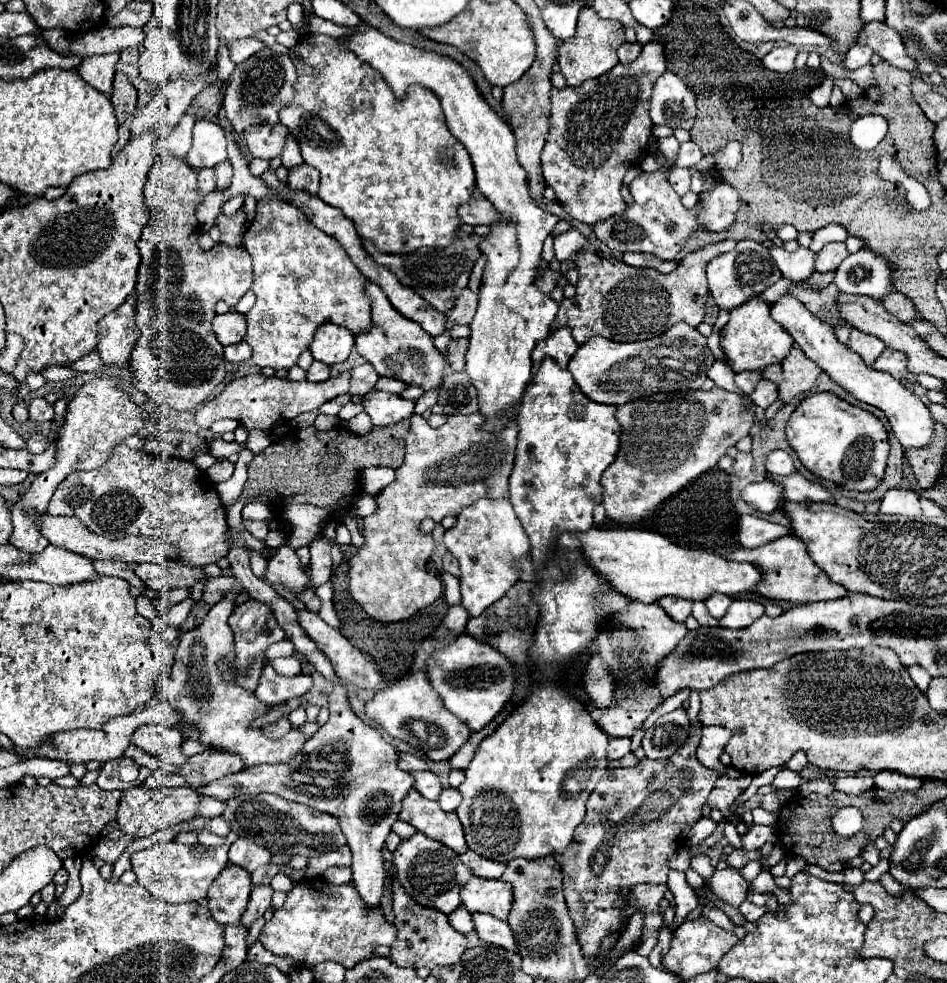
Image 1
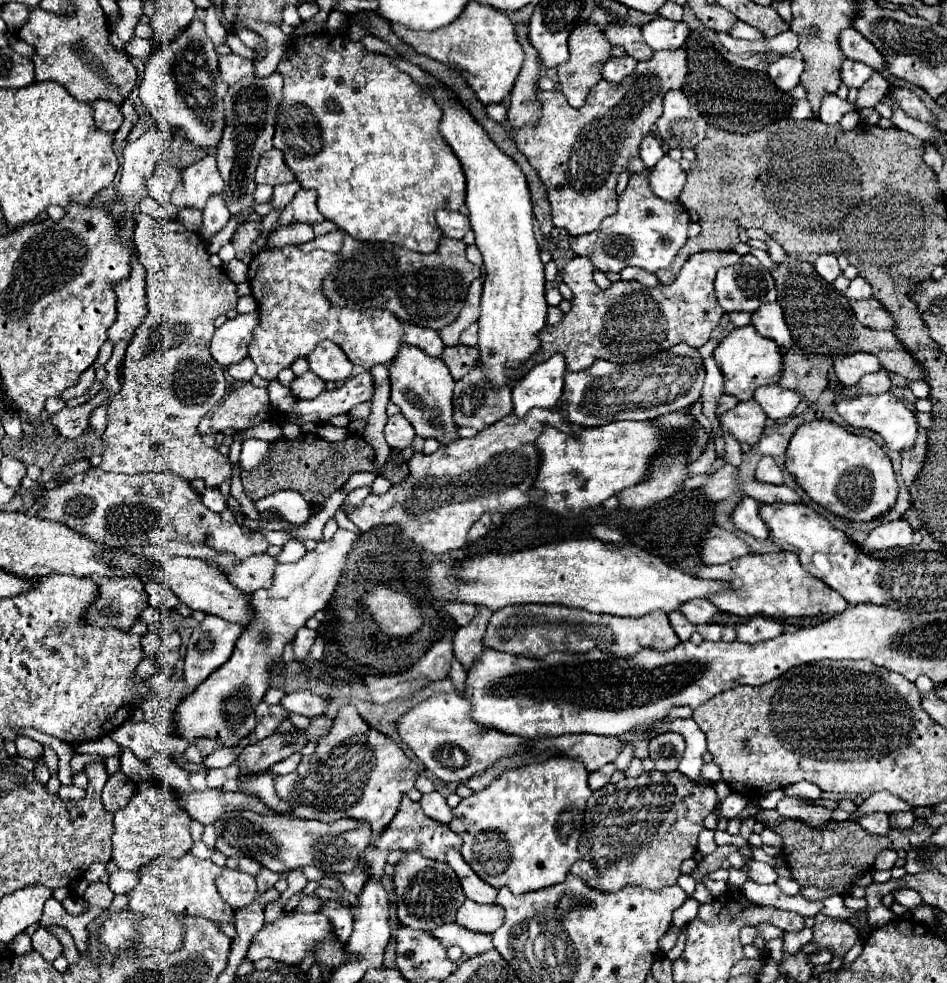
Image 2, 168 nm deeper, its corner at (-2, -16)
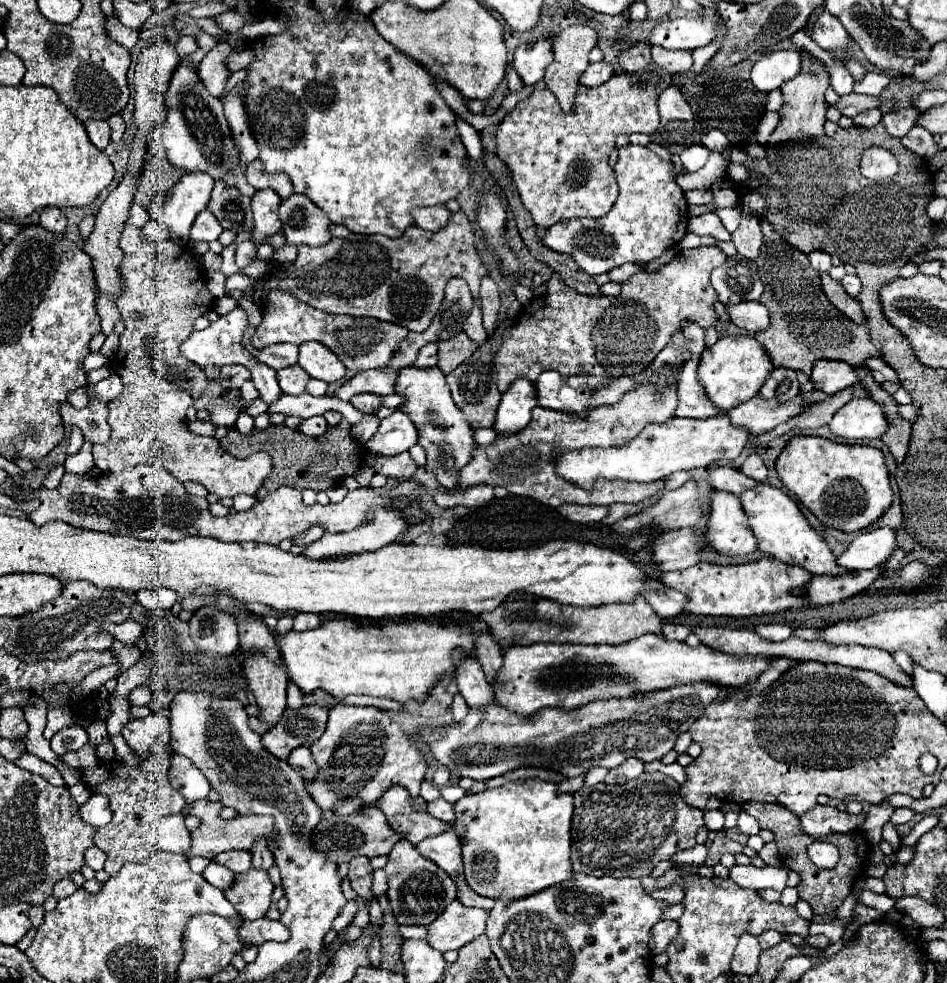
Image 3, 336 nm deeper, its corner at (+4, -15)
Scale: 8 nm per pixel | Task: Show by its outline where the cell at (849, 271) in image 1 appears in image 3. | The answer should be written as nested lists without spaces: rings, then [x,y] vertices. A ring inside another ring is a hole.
[[[844,275],[842,285],[844,285],[846,293],[850,293],[852,297],[856,297],[860,293],[860,279],[856,275]]]

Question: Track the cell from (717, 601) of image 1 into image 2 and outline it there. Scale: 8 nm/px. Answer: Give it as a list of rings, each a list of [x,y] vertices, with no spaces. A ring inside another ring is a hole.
[[[702,598],[702,600],[690,600],[688,604],[684,604],[682,608],[680,608],[680,612],[692,622],[692,624],[710,624],[712,622],[712,618],[714,618],[714,614],[718,612],[718,608],[710,602],[710,600],[706,600],[706,598]]]

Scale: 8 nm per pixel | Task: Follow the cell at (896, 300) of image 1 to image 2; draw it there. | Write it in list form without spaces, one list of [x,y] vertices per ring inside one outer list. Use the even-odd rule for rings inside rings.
[[[874,298],[858,300],[858,302],[852,302],[852,308],[854,308],[854,314],[860,324],[874,328],[874,330],[892,332],[892,328],[894,328],[892,314],[888,314],[888,310],[884,310],[884,306],[878,300],[874,300]]]

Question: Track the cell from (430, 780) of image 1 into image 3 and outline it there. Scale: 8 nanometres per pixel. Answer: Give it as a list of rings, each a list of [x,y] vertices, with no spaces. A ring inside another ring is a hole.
[[[436,799],[432,803],[428,803],[428,813],[434,815],[436,819],[440,821],[446,821],[446,823],[454,823],[456,821],[456,815],[454,815],[454,807],[452,803],[448,803],[446,799]]]

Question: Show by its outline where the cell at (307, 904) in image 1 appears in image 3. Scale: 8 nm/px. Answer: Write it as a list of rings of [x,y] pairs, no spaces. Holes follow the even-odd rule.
[[[262,917],[256,921],[244,921],[240,929],[240,937],[250,947],[260,947],[266,941],[286,941],[290,937],[290,931],[280,921]]]

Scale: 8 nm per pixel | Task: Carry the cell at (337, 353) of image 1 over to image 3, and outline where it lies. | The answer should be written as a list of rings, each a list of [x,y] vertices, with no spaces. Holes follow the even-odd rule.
[[[308,341],[300,345],[300,359],[298,365],[314,379],[334,383],[344,377],[346,367],[342,361],[322,343],[318,341]]]

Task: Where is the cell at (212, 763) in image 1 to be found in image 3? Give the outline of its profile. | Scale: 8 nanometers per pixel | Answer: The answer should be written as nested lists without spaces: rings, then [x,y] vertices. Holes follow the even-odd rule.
[[[304,705],[302,709],[286,709],[280,723],[272,727],[264,737],[264,747],[278,759],[288,759],[290,751],[310,743],[322,737],[322,731],[326,731],[328,721],[328,709],[318,705]]]

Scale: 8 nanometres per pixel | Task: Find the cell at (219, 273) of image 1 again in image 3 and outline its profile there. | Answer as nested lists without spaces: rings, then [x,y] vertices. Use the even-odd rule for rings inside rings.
[[[128,225],[118,241],[120,249],[124,251],[124,259],[120,263],[120,277],[122,277],[122,293],[116,297],[116,307],[124,319],[124,333],[120,335],[120,347],[114,355],[114,371],[124,381],[124,391],[118,395],[118,399],[108,403],[110,415],[108,423],[112,427],[110,443],[106,445],[94,445],[94,463],[102,473],[120,473],[128,467],[140,465],[140,463],[160,463],[164,469],[168,469],[178,481],[196,481],[204,485],[210,493],[218,497],[234,497],[234,495],[256,495],[262,481],[272,471],[272,459],[266,457],[266,453],[256,453],[246,459],[238,459],[230,453],[226,453],[216,439],[200,437],[190,433],[188,421],[186,421],[186,409],[202,395],[204,387],[208,385],[208,377],[202,371],[202,367],[190,363],[180,355],[180,343],[194,331],[192,323],[196,317],[206,315],[212,305],[214,297],[210,295],[204,273],[200,269],[192,269],[188,265],[190,259],[194,259],[194,253],[190,247],[178,247],[178,243],[166,241],[166,251],[162,255],[156,255],[156,243],[146,243],[140,239],[140,229]]]

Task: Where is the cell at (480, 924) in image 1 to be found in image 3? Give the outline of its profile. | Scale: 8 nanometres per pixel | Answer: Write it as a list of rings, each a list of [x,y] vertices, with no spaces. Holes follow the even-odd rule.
[[[400,925],[400,935],[402,935],[404,939],[426,939],[426,927]]]

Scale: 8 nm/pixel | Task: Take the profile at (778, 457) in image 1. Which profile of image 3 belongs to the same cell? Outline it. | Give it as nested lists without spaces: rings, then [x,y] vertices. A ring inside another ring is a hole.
[[[752,453],[752,455],[744,461],[744,465],[740,467],[740,471],[742,471],[744,475],[748,475],[750,479],[754,479],[754,481],[766,481],[766,475],[768,475],[762,459],[760,459],[756,453]]]

